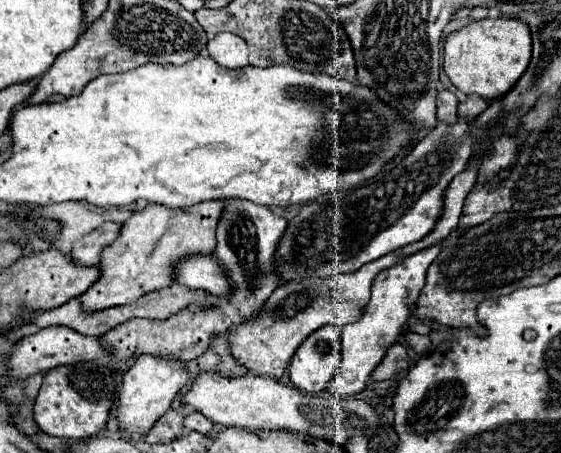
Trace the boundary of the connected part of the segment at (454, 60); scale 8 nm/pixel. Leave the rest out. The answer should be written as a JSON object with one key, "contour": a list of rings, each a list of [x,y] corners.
{"contour":[[[483,18],[469,22],[445,38],[443,68],[449,80],[463,94],[477,94],[495,100],[521,78],[531,60],[531,30],[517,18]]]}

